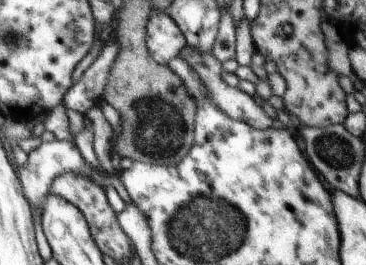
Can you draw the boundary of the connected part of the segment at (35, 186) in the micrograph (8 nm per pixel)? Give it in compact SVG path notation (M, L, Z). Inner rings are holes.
M54 138L51 142L45 142L37 147L35 150L31 151L28 154L28 161L20 168L18 168L19 180L23 184L25 197L28 198L31 205L35 205L43 208L43 203L48 196L49 188L55 180L62 175L69 174L82 174L95 180L99 186L102 186L103 189L108 189L111 192L110 188L110 178L103 170L103 168L93 167L87 158L83 158L83 154L79 147L76 145L73 140L71 141L60 141L57 138Z

